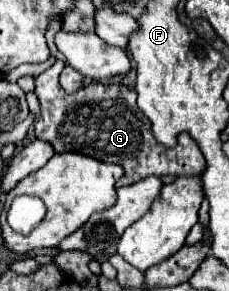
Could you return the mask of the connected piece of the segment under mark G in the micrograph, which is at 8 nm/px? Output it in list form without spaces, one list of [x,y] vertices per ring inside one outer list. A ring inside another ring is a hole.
[[[54,62],[46,72],[34,78],[34,92],[40,100],[40,116],[34,124],[34,134],[38,140],[52,144],[56,154],[78,152],[106,164],[122,166],[124,176],[116,182],[116,186],[134,184],[146,176],[188,176],[204,172],[206,160],[188,132],[178,136],[178,144],[174,148],[160,144],[152,136],[150,120],[136,106],[134,86],[120,82],[92,82],[90,86],[68,94],[58,82],[60,72],[62,62]]]

